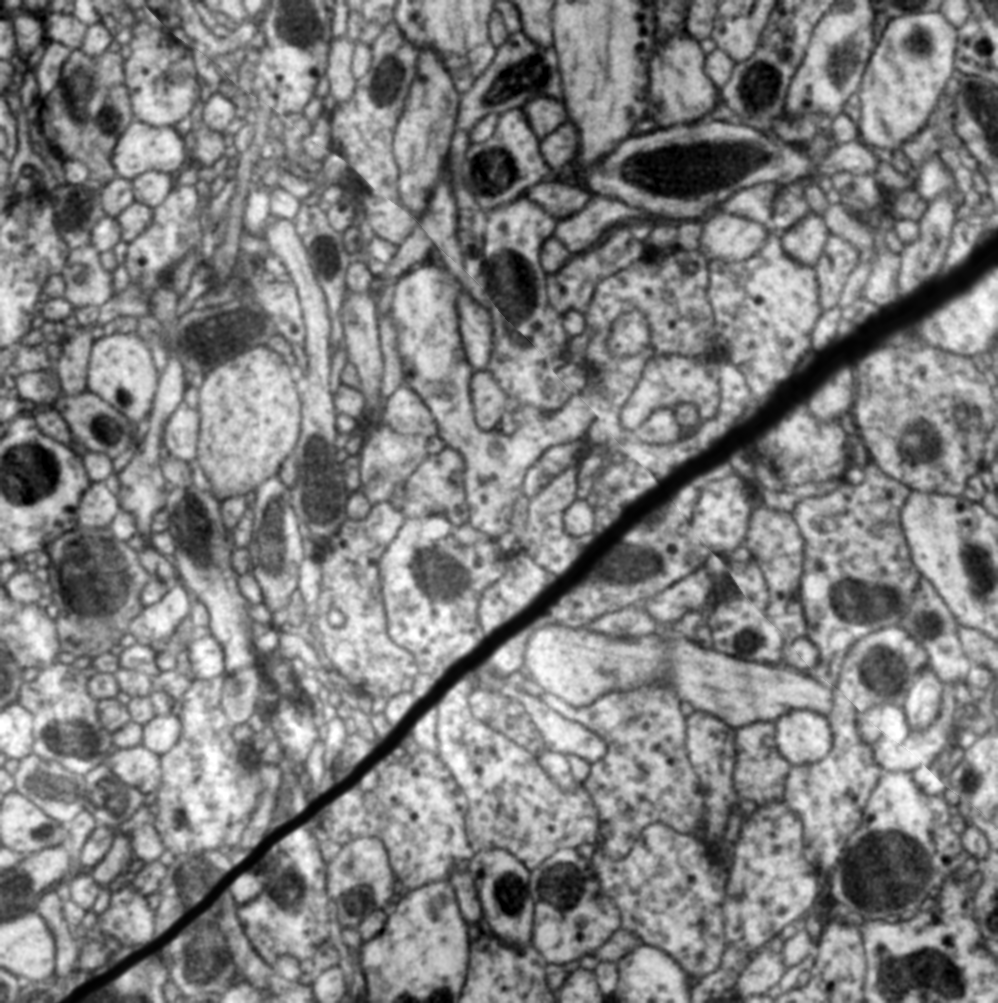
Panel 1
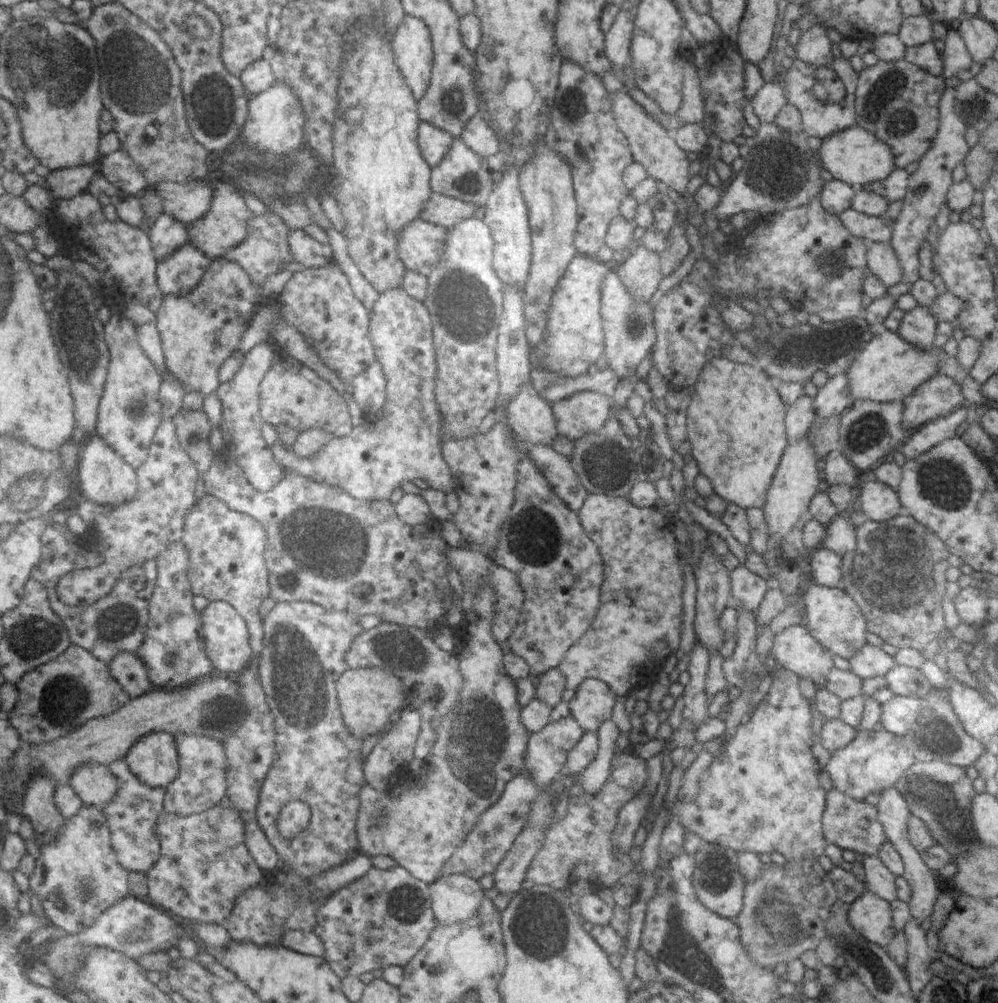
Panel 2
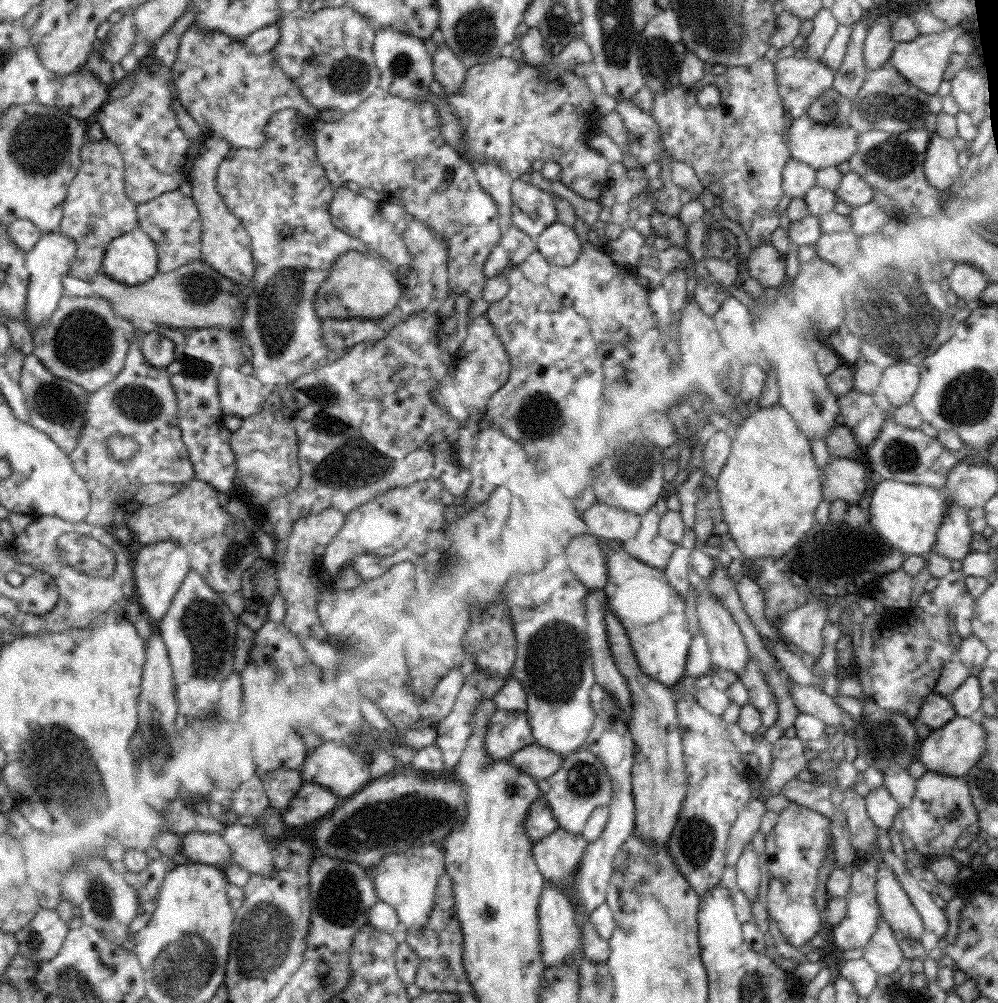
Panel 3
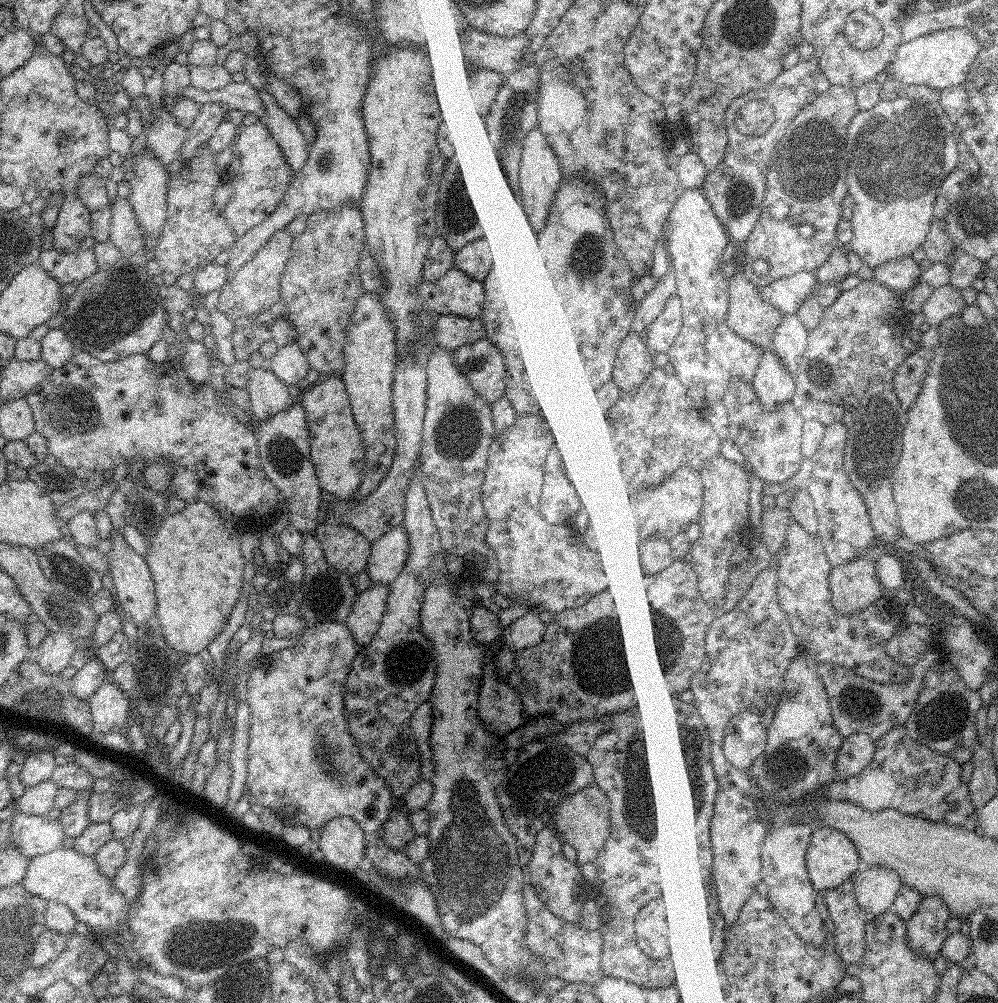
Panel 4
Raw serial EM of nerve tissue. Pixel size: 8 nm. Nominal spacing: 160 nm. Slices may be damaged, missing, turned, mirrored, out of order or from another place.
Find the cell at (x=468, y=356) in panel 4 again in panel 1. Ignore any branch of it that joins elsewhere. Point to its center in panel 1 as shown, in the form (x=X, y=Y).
(x=578, y=233)

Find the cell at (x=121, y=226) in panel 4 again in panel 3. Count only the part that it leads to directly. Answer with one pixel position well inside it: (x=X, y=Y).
(x=883, y=810)

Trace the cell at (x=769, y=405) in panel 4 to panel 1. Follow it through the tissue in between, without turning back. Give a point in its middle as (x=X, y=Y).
(x=803, y=243)

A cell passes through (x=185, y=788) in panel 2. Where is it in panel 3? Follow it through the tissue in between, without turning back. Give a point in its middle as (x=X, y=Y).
(x=173, y=221)

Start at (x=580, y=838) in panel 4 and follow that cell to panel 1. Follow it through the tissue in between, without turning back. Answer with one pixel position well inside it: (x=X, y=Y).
(x=579, y=665)

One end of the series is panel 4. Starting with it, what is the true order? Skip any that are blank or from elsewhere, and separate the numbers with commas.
4, 2, 3, 1

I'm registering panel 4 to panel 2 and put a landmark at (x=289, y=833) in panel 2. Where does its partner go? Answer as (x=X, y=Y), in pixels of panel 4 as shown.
(x=656, y=947)

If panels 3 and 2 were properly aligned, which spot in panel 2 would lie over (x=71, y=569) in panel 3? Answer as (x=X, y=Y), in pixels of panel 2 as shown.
(x=20, y=477)

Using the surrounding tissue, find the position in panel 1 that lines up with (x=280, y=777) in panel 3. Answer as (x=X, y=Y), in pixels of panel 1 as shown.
(x=804, y=230)

